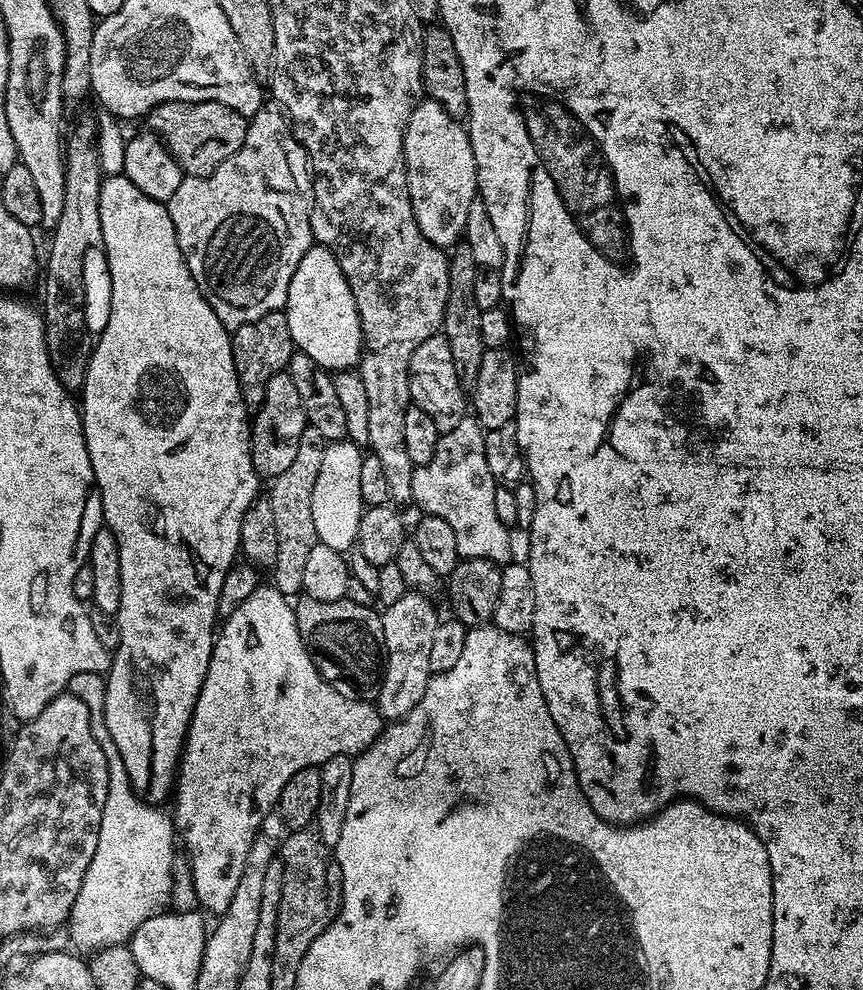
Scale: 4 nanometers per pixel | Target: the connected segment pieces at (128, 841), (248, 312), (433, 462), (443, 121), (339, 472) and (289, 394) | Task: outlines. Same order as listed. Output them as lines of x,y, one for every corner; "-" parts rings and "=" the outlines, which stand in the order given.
83,672
74,674
67,687
67,691
76,696
90,714
92,733
98,746
102,746
102,754
106,754
108,771
106,806
102,806
102,826
98,830
98,850
94,850
94,858
90,858
90,870
86,870
86,878
82,878
82,890
78,890
78,898
66,925
71,943
91,950
128,944
138,926
169,907
171,896
171,907
175,911
195,911
199,905
192,886
191,867
183,859
176,860
178,833
171,815
157,805
145,802
132,789
122,754
118,754
118,746
114,746
110,730
106,730
104,681
101,673
=
265,103
264,107
259,108
257,112
248,120
248,129
246,130
246,142
218,170
214,170
208,176
185,176
182,186
174,190
172,197
166,201
166,207
170,214
170,222
174,222
174,234
178,238
178,246
186,258
186,266
190,266
190,274
202,290
206,302
218,314
222,326
229,330
234,330
238,326
246,326
246,322
254,322
254,318
262,318
262,314
281,311
288,303
288,291
290,290
290,278
294,278
294,270
298,270
298,262
306,254
306,250
314,247
312,239
312,227
310,226
310,210
312,209
312,170
308,163
308,151
296,141
292,135
291,127
287,116
275,103
=
466,414
462,418
462,422
458,422
458,426
454,426
454,430
440,433
440,441
434,446
434,458
430,458
430,462
418,464
413,467
412,498
415,507
418,506
421,508
419,510
421,513
442,518
443,521
450,525
451,529
454,530
454,539
458,542
458,550
460,551
463,559
469,560
470,558
486,558
490,562
503,566
513,559
512,540
508,537
508,532
510,532
509,525
503,524
499,520
497,512
494,511
494,494
496,493
498,485
496,483
496,479
490,474
490,466
486,466
486,442
484,441
485,431
486,430
482,427
482,425
476,420
475,415
=
427,98
421,99
408,116
404,131
406,182
418,230
445,250
461,243
470,202
478,199
476,163
468,129
457,117
446,114
444,107
=
347,438
325,443
322,467
318,469
314,494
310,498
310,510
314,513
317,541
330,546
330,550
348,554
357,547
359,522
366,509
360,492
360,467
364,457
361,445
354,444
=
287,371
274,374
274,378
266,382
266,398
262,398
262,406
255,409
250,420
252,461
257,476
274,478
283,474
292,464
298,442
307,427
308,419
302,410
302,398
298,398
294,381
288,377

